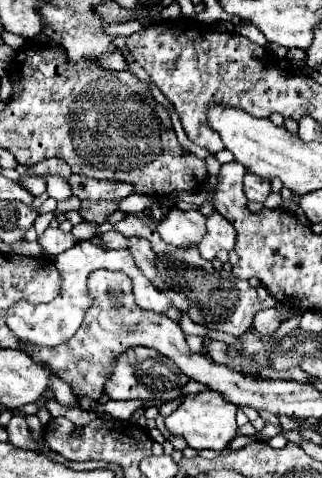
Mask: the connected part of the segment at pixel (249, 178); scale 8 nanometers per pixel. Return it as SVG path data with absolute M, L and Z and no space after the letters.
M250 173L244 175L244 193L248 201L264 201L270 195L270 181L262 181Z

